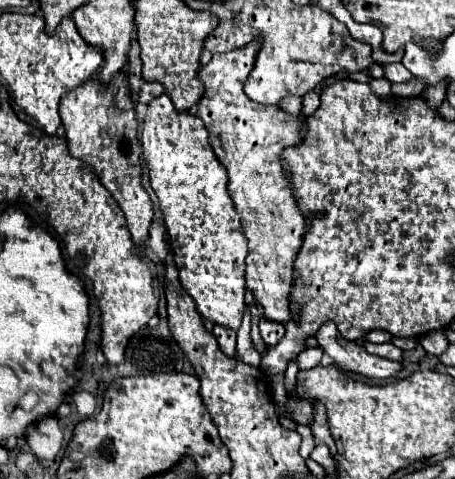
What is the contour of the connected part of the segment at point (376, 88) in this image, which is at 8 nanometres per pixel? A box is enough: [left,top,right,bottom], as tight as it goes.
[371,78,391,98]

